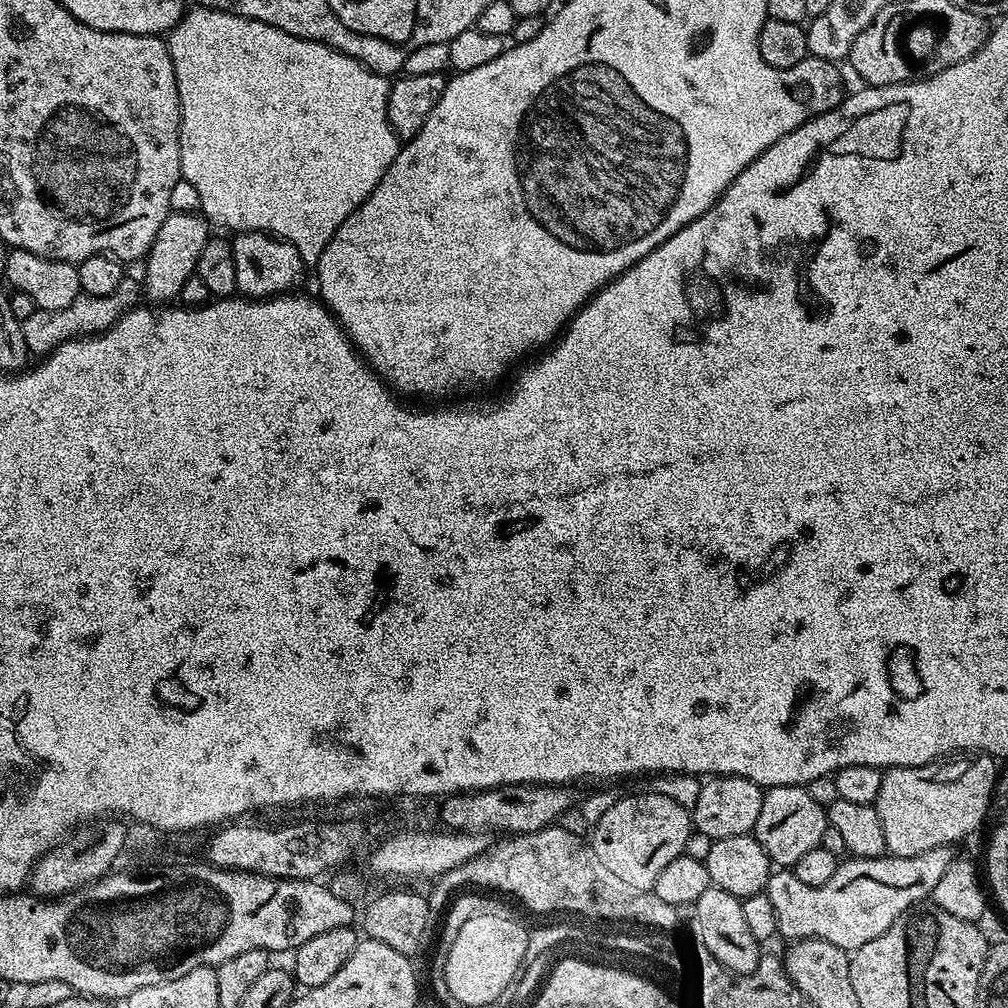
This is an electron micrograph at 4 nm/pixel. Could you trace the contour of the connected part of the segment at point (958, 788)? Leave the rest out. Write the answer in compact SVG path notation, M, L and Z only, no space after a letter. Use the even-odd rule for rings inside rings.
M956 754L922 766L887 769L874 805L882 818L887 851L894 856L917 856L966 839L988 812L996 788L996 764L987 754Z

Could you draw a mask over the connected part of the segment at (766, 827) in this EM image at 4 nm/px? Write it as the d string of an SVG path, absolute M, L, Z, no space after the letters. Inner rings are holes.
M791 784L769 788L762 798L762 811L754 835L769 860L776 866L791 866L803 858L809 850L820 847L822 834L830 827L825 805L810 798L807 787Z

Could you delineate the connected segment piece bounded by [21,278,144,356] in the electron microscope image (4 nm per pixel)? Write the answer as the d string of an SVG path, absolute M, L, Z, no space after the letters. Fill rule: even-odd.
M126 278L112 295L98 296L80 293L78 298L70 306L66 306L64 310L42 311L36 309L34 314L21 321L23 337L26 340L28 351L33 355L45 356L64 341L104 332L106 329L111 328L114 322L120 320L125 313L137 307L143 296L141 281Z

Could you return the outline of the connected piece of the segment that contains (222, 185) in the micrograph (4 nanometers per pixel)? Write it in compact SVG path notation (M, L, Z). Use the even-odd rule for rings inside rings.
M193 7L185 11L184 19L167 33L170 58L174 62L176 85L180 95L180 174L190 182L200 195L200 212L209 225L229 228L232 234L261 232L271 234L283 241L296 245L298 254L305 265L315 266L318 258L326 250L330 238L362 206L362 202L372 193L374 186L382 182L386 170L400 153L402 141L388 121L389 77L372 72L362 62L319 44L313 40L303 40L294 34L286 34L266 22L251 20L245 16L235 16L229 12L219 12L213 8Z

